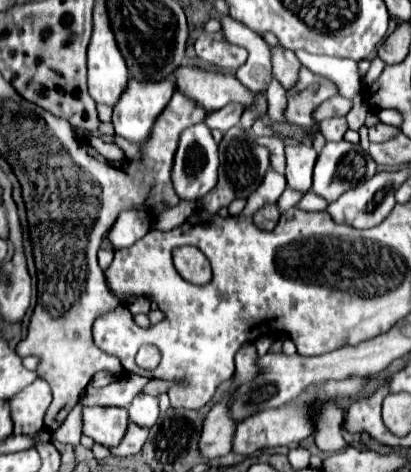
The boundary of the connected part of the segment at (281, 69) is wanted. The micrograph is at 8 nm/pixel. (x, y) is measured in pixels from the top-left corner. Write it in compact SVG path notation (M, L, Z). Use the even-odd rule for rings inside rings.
M272 47L272 73L280 81L280 85L290 91L298 83L298 71L300 71L300 61L296 59L294 51L282 49L282 47Z

